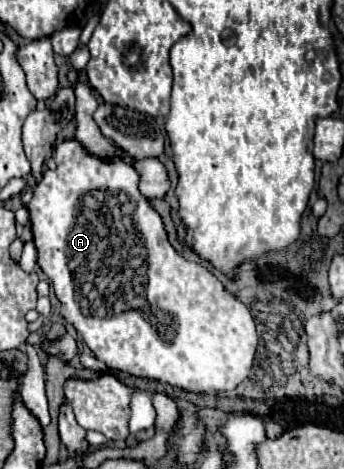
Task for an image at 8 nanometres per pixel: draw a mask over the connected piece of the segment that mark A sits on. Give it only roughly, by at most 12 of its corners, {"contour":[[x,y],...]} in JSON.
{"contour":[[54,151],[28,203],[62,317],[114,371],[250,375],[256,325],[134,167]]}

